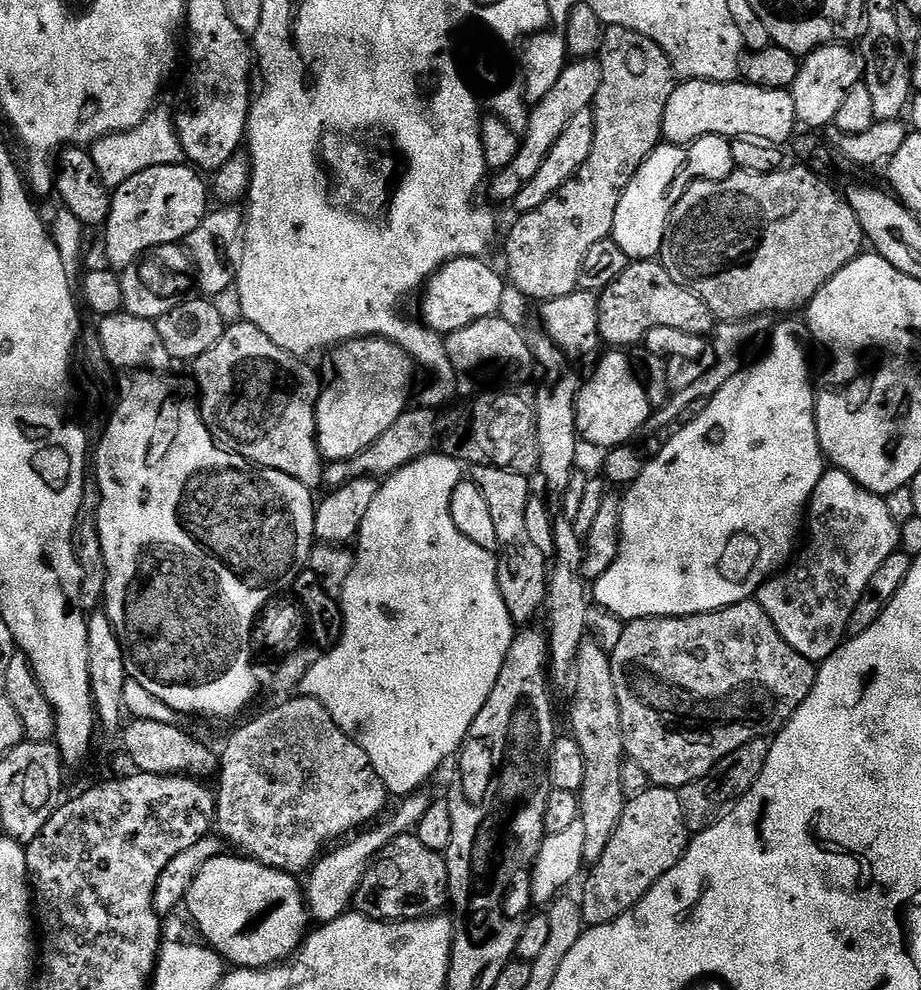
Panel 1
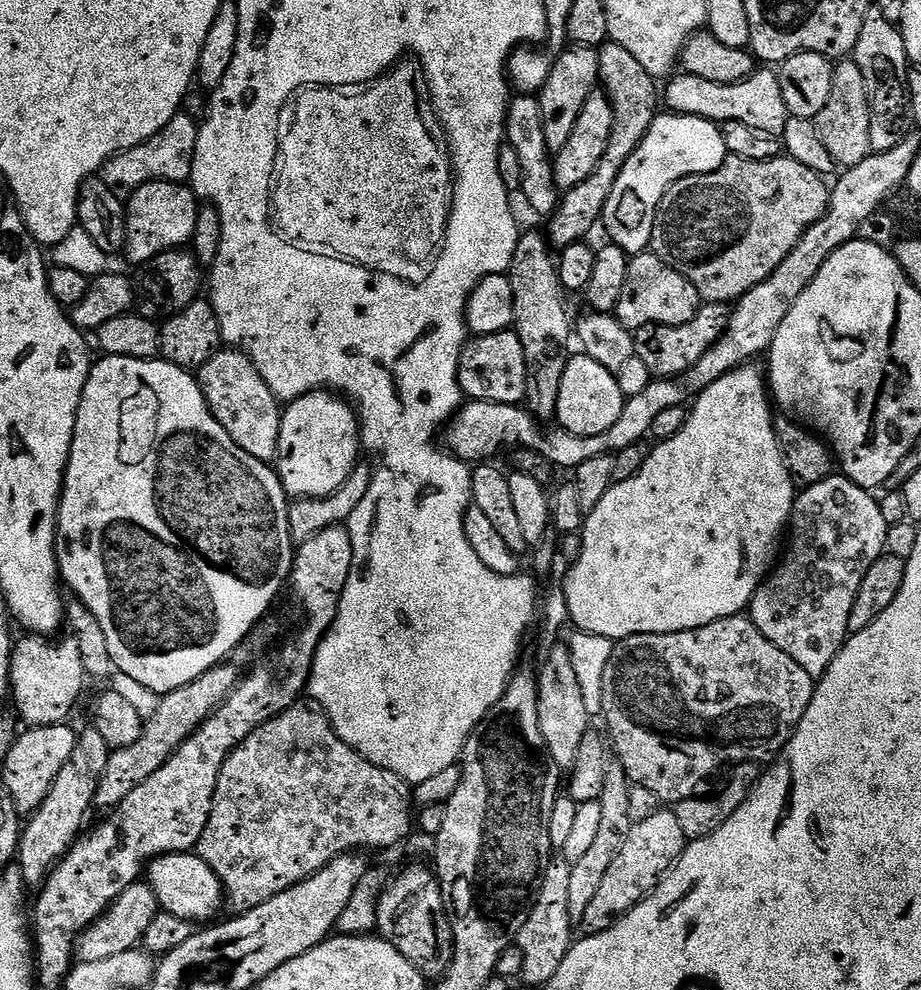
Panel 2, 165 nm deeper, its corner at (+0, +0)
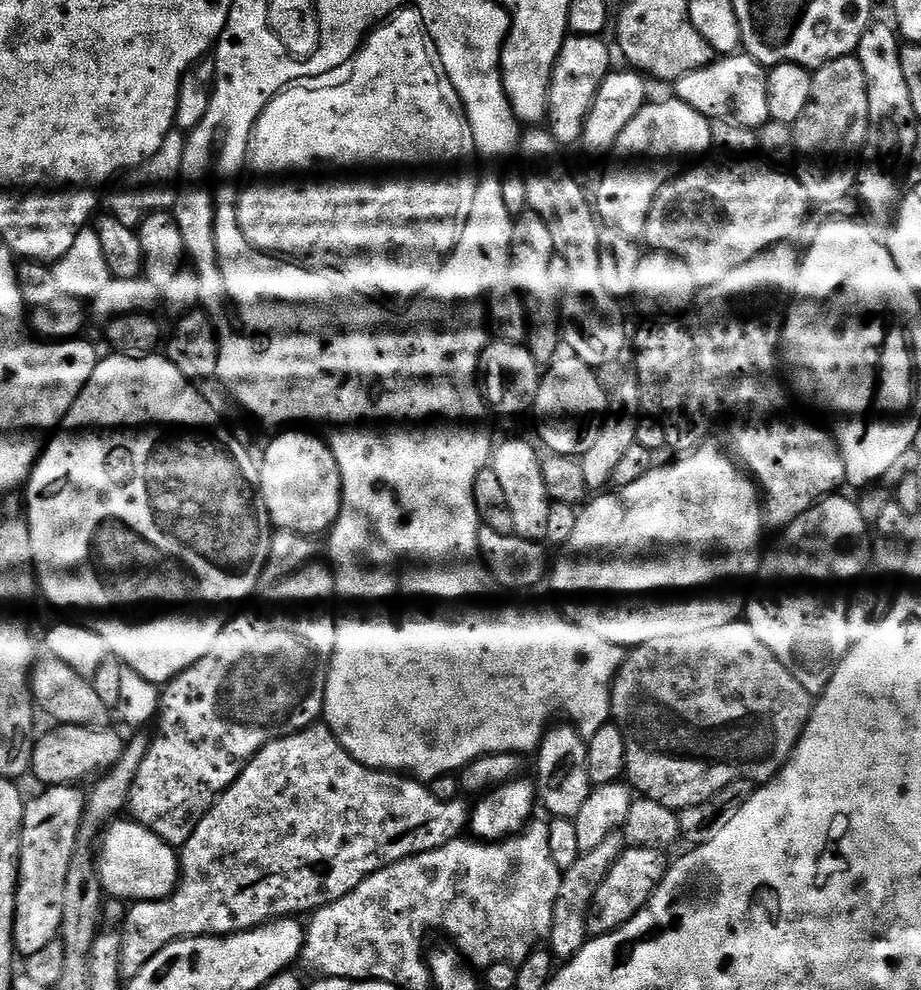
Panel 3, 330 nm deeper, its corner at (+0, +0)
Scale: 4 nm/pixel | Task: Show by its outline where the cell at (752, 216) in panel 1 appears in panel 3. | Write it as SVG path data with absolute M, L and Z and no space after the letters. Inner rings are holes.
M724 164L721 168L692 168L681 176L673 175L658 190L650 206L643 243L648 243L649 249L682 258L682 262L694 270L697 285L707 286L775 244L791 241L791 236L795 237L804 221L809 219L808 195L795 175L787 176L776 169L779 167L764 164Z

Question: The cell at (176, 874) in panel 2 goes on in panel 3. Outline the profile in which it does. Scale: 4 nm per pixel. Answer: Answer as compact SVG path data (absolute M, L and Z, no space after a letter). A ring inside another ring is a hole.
M117 818L108 825L98 848L98 867L105 893L121 902L165 900L180 883L177 849L131 818Z

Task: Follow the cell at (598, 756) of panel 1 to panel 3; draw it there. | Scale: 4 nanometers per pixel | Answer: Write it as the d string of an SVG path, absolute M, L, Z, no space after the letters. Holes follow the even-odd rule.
M623 831L609 834L599 846L594 846L594 850L581 854L578 862L574 862L574 866L570 866L570 870L566 870L561 875L558 898L554 898L554 918L546 941L547 947L557 961L571 960L580 953L582 946L588 943L590 939L588 915L590 906L594 902L594 894L598 894L598 886L602 886L602 878L610 874L610 866L618 862L625 847Z

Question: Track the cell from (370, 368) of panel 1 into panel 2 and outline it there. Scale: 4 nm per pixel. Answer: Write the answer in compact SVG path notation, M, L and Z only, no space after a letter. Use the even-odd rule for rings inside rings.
M332 390L308 392L283 409L274 467L289 497L301 500L334 494L358 466L359 456L360 417L343 395Z

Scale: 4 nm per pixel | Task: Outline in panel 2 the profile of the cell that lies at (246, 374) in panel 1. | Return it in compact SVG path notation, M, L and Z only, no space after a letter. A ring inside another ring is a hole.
M232 346L225 347L215 352L198 369L198 379L212 417L226 430L226 434L230 434L230 438L234 438L237 446L259 460L275 461L282 404L272 393L270 386L266 386L252 359L242 350Z

